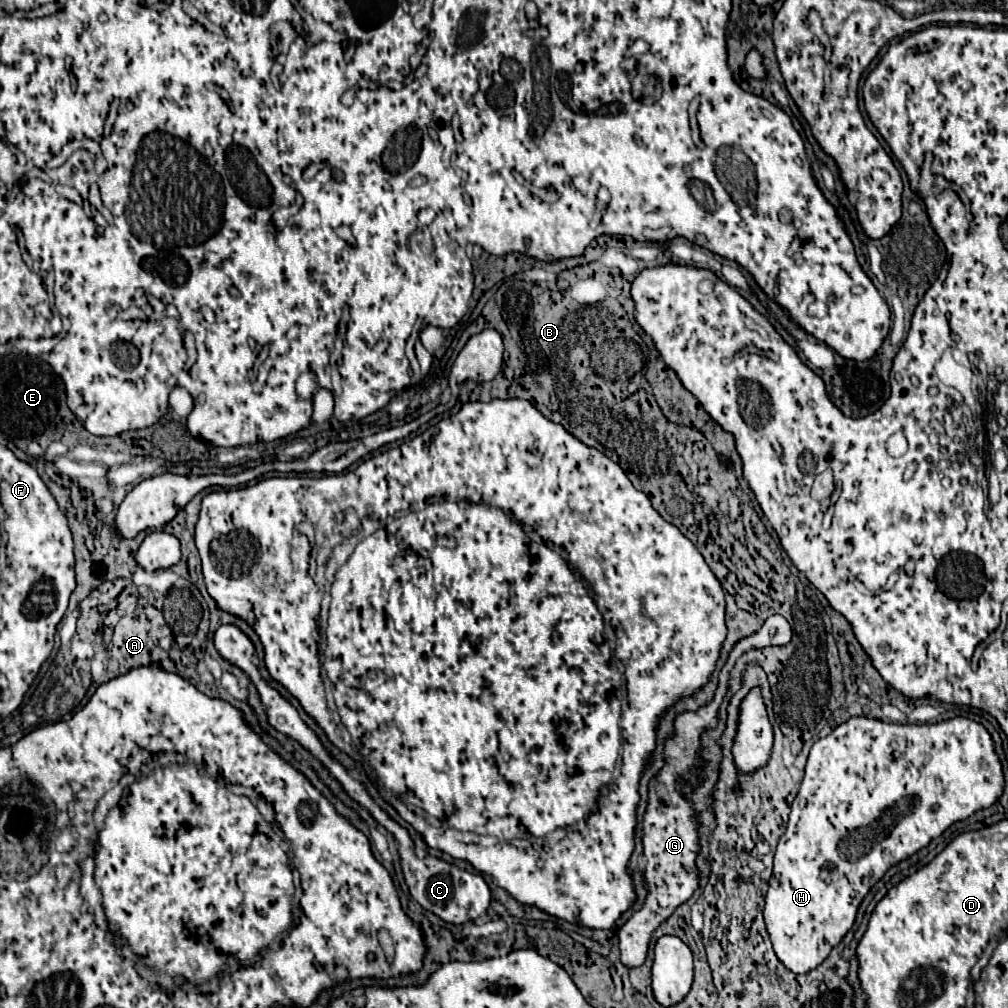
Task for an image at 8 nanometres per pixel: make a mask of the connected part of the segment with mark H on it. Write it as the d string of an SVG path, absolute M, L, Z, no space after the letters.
M957 716L953 720L945 720L939 724L905 724L905 726L903 724L887 724L887 722L871 720L871 718L851 718L851 720L843 722L841 726L837 726L829 736L817 740L809 752L803 784L799 788L797 798L793 800L787 830L777 844L773 878L769 880L769 890L765 894L763 916L777 958L795 974L805 974L805 972L817 968L829 956L831 948L835 948L841 942L841 938L851 930L861 900L867 896L867 892L873 888L873 884L885 876L885 872L891 866L899 864L901 860L907 860L917 850L929 846L929 842L933 838L941 836L953 822L965 820L971 814L993 806L1001 794L1003 794L1003 772L1001 772L1001 764L999 764L999 758L993 748L993 740L981 724L977 724L969 718Z

